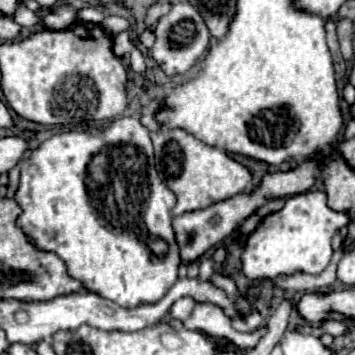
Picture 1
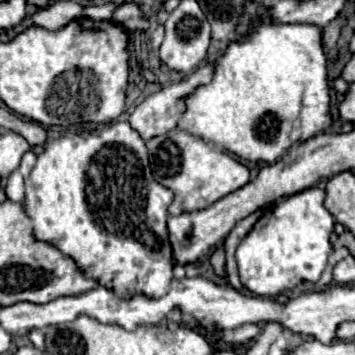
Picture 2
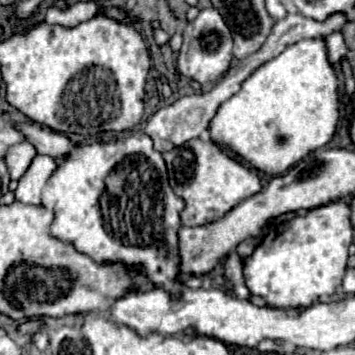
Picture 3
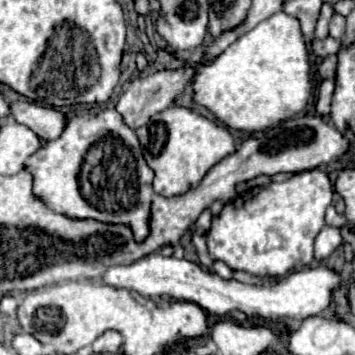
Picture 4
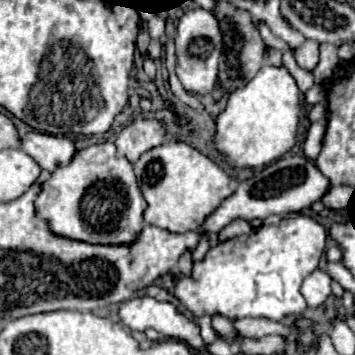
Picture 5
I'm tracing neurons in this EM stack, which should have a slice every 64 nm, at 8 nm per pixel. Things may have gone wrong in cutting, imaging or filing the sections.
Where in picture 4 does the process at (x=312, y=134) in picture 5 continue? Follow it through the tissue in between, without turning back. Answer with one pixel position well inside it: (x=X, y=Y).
(x=324, y=102)

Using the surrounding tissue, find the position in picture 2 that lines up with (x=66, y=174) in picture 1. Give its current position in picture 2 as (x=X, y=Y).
(x=66, y=177)

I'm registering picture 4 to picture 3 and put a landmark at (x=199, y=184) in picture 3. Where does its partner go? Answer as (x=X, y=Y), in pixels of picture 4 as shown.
(x=173, y=154)

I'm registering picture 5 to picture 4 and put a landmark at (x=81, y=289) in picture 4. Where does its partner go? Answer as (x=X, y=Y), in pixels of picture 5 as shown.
(x=70, y=322)

